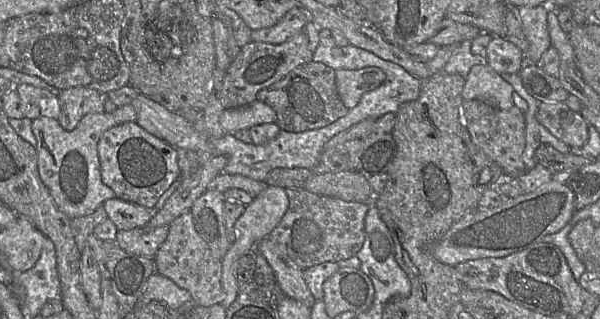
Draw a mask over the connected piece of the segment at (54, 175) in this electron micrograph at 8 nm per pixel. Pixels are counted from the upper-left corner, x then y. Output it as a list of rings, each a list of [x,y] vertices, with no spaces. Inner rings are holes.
[[[131,104],[117,107],[112,112],[87,114],[72,131],[63,129],[58,119],[39,117],[32,121],[32,131],[37,140],[39,176],[49,189],[57,207],[71,219],[89,215],[106,200],[116,197],[115,192],[102,181],[97,145],[105,131],[125,122],[136,122],[136,112]]]

